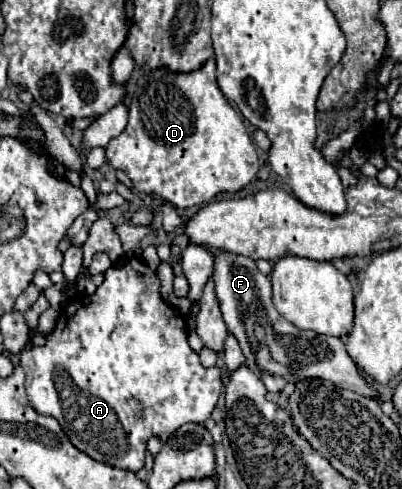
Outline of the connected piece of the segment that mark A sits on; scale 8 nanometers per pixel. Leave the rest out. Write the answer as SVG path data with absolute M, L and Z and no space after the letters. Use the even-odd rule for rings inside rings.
M129 258L125 266L111 266L105 272L105 282L91 296L79 294L61 310L51 332L45 334L45 346L21 350L21 366L27 374L27 398L31 406L55 418L71 444L97 462L113 468L137 472L143 466L145 446L151 436L167 440L183 424L203 424L221 394L221 370L201 368L199 354L187 344L187 322L159 294L159 278L139 258ZM139 398L145 404L145 424L131 422L123 410L123 402Z

